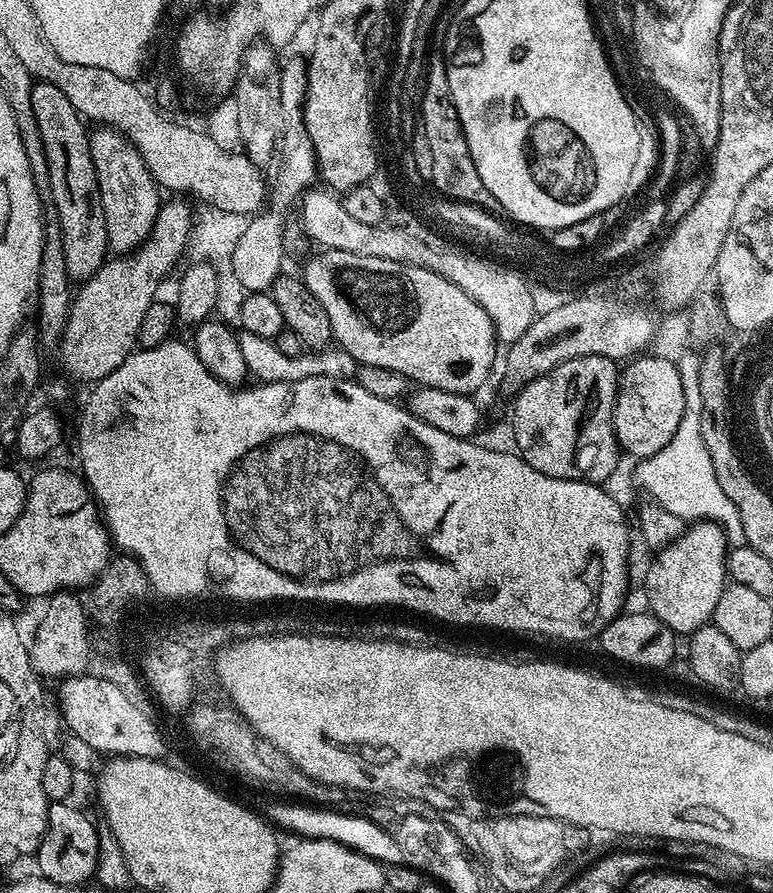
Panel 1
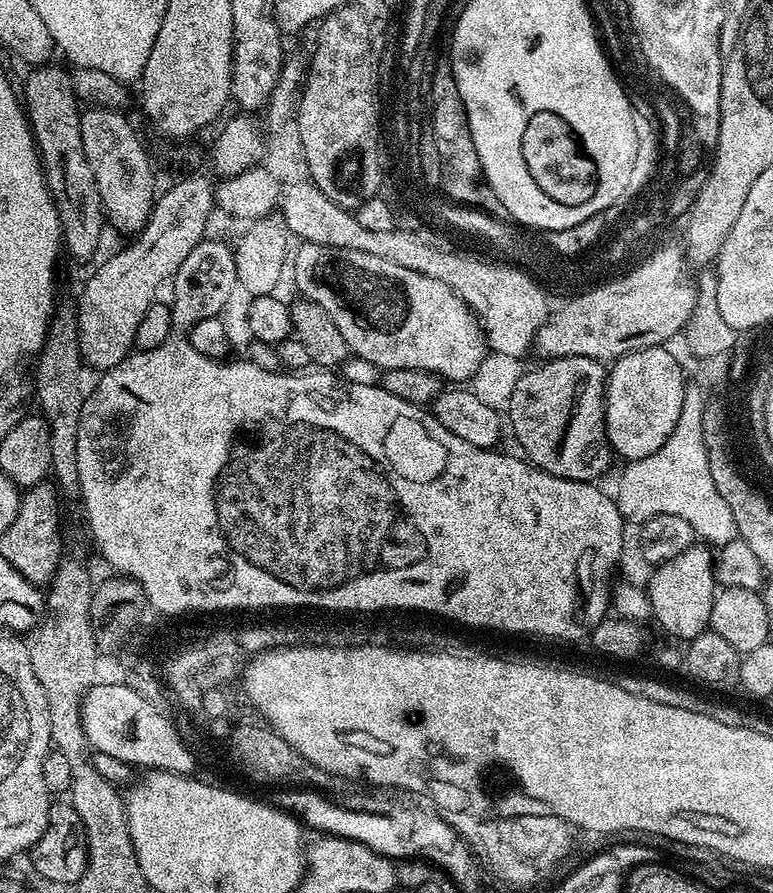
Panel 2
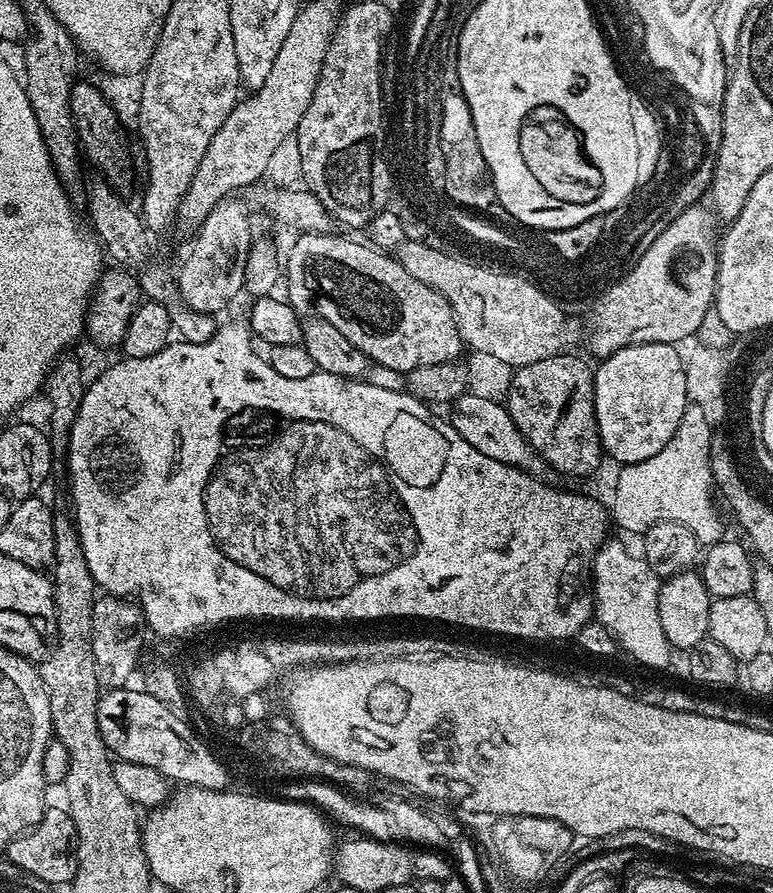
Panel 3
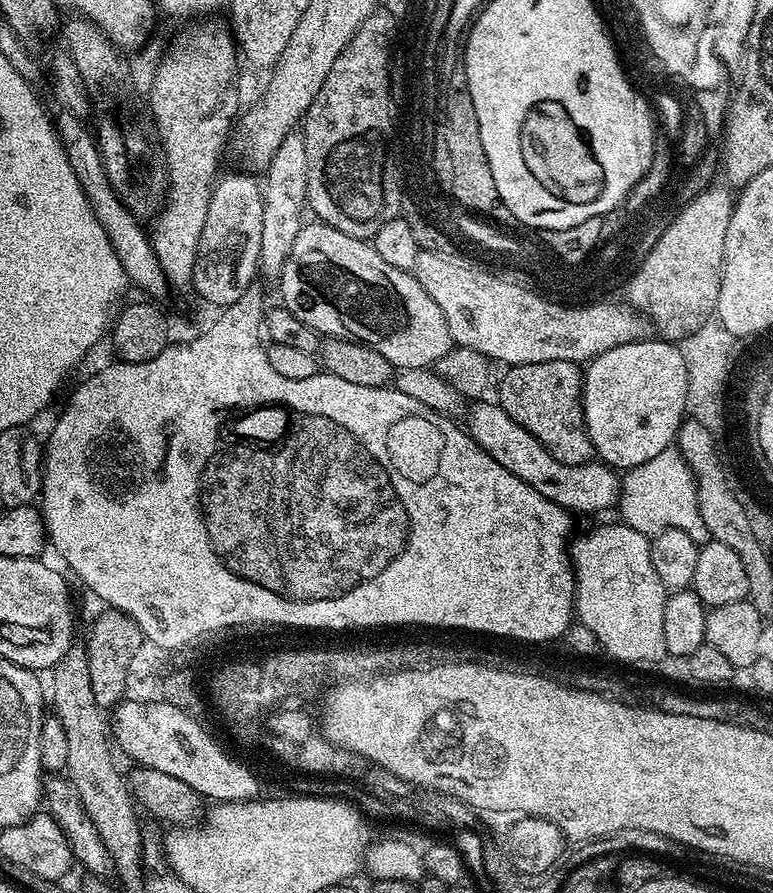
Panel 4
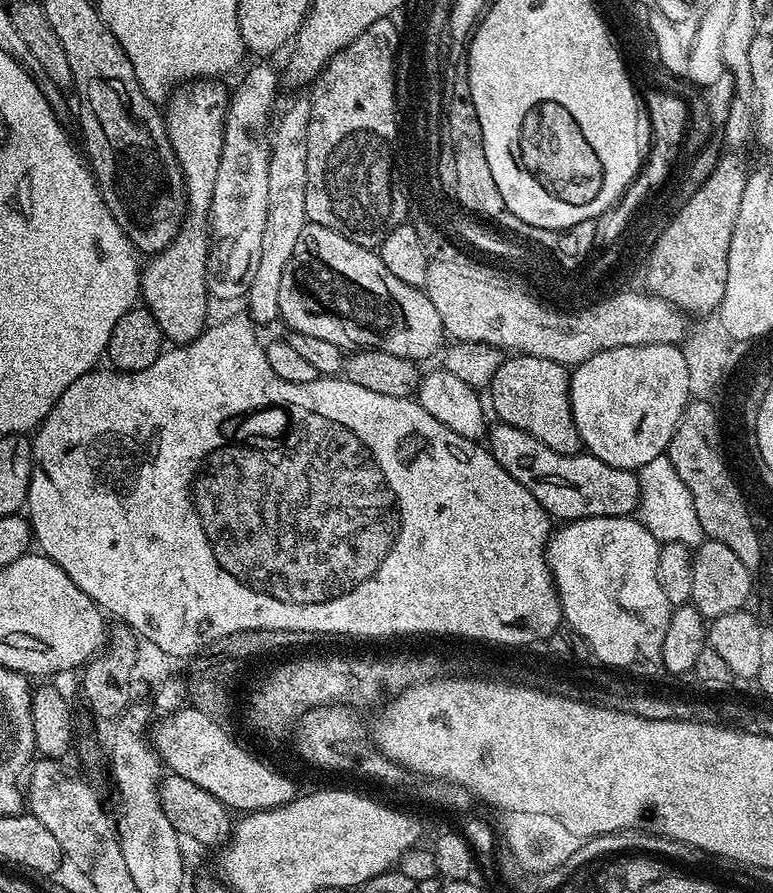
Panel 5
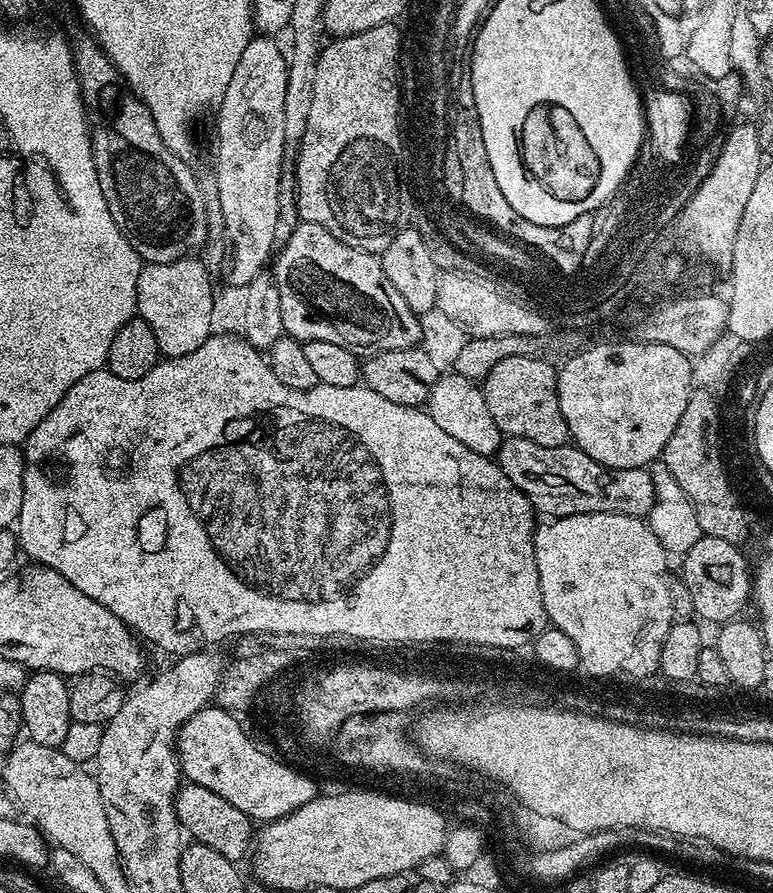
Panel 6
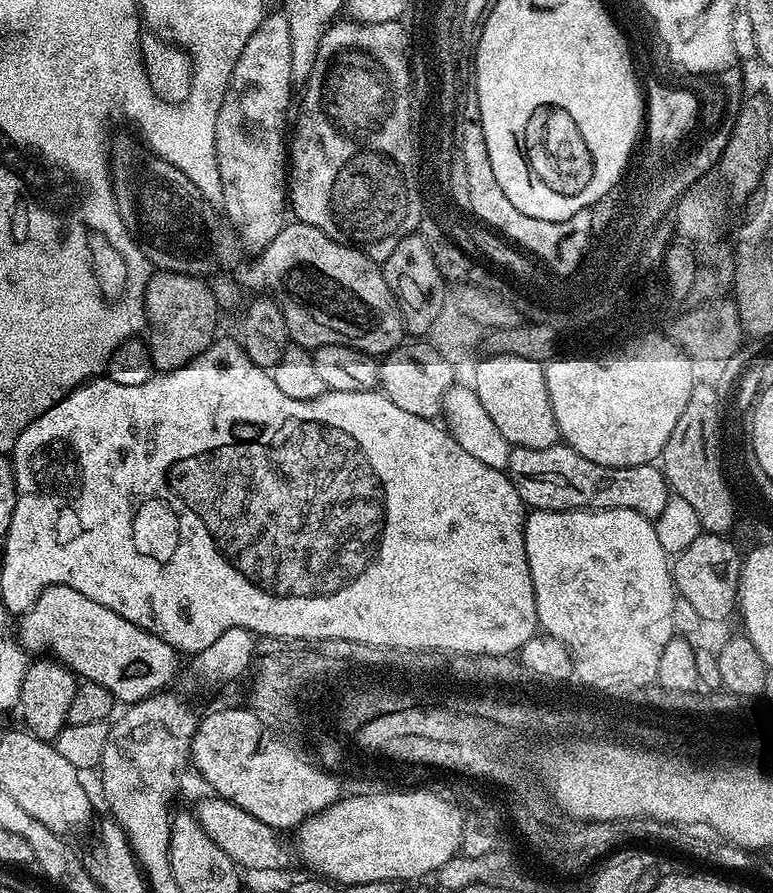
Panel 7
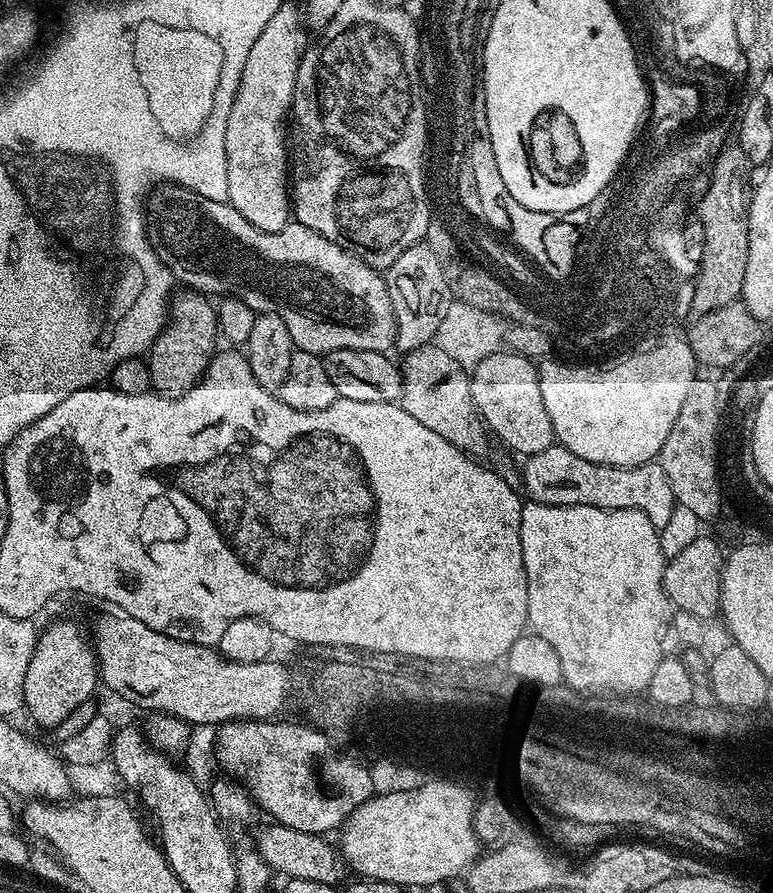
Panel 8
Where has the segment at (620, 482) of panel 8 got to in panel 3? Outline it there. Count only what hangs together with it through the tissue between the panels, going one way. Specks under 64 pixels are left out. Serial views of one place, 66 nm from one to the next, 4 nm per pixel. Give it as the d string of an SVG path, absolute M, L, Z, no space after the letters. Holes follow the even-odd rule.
M467 391L457 400L452 401L450 411L452 411L450 423L454 426L454 430L458 430L458 434L462 434L462 438L466 438L466 442L470 442L470 446L474 446L474 450L482 450L482 454L486 454L486 458L506 462L506 466L521 468L524 472L529 472L531 476L537 478L549 475L548 464L536 453L534 446L530 446L530 442L526 442L526 438L518 430L518 426L514 426L514 418L510 418L507 407L501 401L478 398Z

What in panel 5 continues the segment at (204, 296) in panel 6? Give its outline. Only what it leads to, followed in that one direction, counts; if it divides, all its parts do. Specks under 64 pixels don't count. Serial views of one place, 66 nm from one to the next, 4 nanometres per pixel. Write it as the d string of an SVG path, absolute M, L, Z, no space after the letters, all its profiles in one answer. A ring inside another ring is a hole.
M216 78L189 80L177 87L163 109L168 141L184 175L184 191L188 194L188 211L170 246L155 253L140 274L140 296L143 307L154 314L158 326L169 341L184 346L205 331L208 320L206 270L210 247L209 212L214 182L222 159L224 123L230 88Z

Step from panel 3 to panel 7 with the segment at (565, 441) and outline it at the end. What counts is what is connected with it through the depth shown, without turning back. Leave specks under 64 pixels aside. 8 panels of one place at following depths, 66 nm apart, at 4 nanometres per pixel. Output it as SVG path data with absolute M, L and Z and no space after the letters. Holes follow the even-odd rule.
M485 355L476 368L476 377L470 384L476 389L483 409L498 426L502 437L512 448L546 450L561 443L558 422L550 406L550 390L546 386L544 365L530 362L530 358Z

